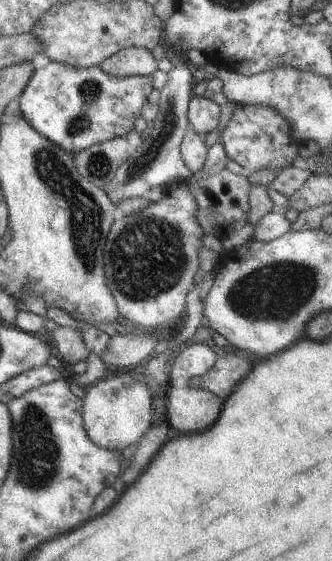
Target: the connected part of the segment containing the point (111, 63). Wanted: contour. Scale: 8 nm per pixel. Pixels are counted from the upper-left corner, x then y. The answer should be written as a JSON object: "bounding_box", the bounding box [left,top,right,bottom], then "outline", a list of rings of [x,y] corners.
{"bounding_box":[100,46,157,76],"outline":[[[130,46],[106,58],[100,68],[112,76],[151,76],[157,70],[157,62],[150,50]]]}

